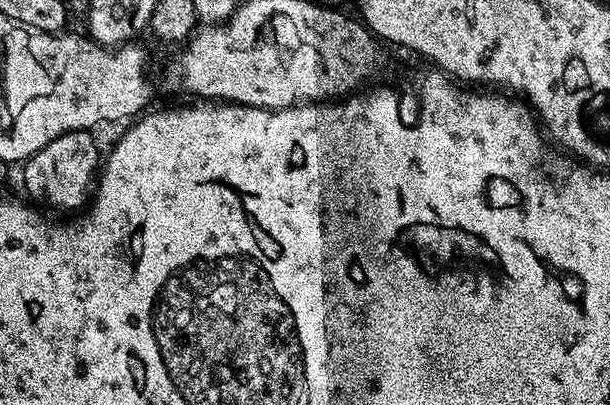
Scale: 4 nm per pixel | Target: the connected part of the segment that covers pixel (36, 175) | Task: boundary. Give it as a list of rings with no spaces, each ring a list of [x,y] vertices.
[[[88,130],[67,132],[54,138],[54,142],[50,142],[42,150],[38,150],[38,154],[23,161],[24,188],[28,191],[29,201],[45,209],[53,208],[56,212],[68,212],[64,214],[75,213],[89,203],[98,180],[98,169],[102,164],[102,151],[100,152],[92,135],[93,133]]]

